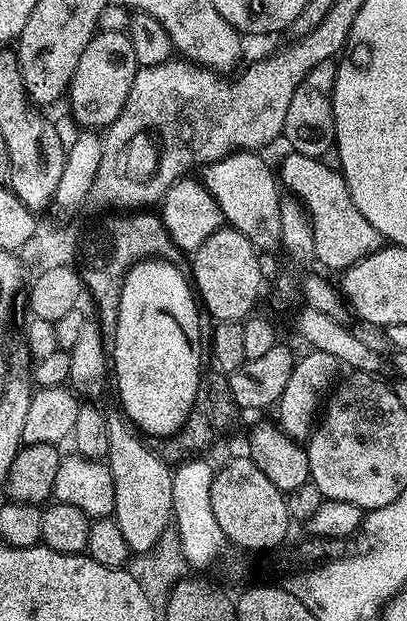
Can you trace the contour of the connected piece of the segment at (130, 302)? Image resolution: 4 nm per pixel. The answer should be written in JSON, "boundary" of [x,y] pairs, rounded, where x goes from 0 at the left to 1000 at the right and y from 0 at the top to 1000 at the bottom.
{"boundary":[[[354,419],[329,427],[300,454],[292,519],[273,562],[273,599],[275,604],[278,599],[287,604],[287,638],[297,643],[297,657],[310,663],[305,668],[314,681],[359,704],[408,705],[430,700],[462,680],[464,668],[486,649],[484,631],[489,634],[496,630],[499,562],[491,535],[499,527],[499,502],[489,494],[486,478],[450,438],[442,430],[400,419]]]}

